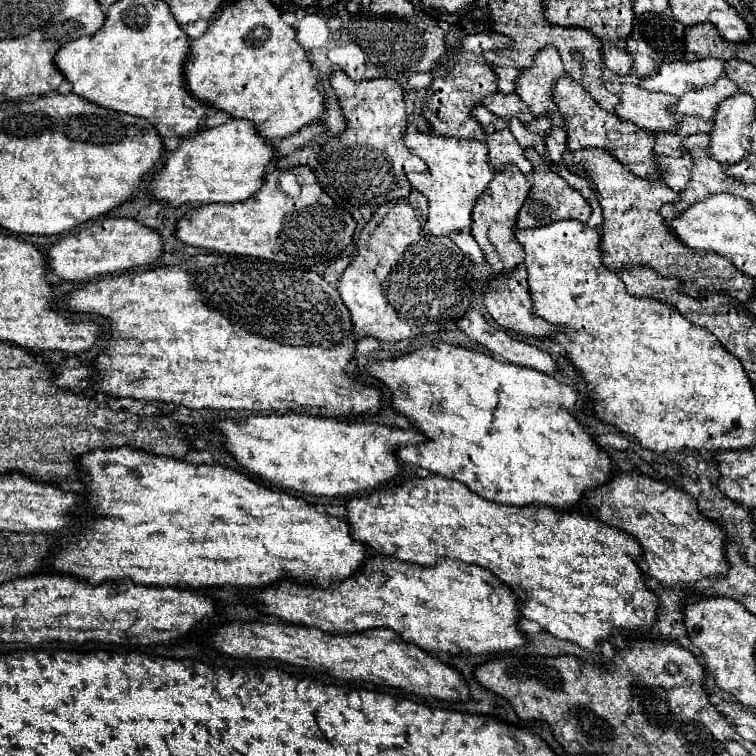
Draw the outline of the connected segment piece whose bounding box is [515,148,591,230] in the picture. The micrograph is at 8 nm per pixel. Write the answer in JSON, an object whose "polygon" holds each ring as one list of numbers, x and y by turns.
{"polygon":[[525,148,525,158,533,164,533,184,531,190,517,214,517,222,515,228,523,230,523,228,531,228,531,226,543,226,547,222,555,222,555,220,589,220,591,216,591,208,585,202,585,198,569,188,569,184,565,184,565,180,561,180,561,176,553,176,553,172,549,172,549,166,543,162,543,158,535,152,535,148]]}

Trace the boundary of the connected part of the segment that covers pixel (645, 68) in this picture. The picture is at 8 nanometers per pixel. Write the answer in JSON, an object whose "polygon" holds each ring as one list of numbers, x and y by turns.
{"polygon":[[645,12,645,14,635,14,633,20,633,30,627,40,627,50,633,56,633,70,635,74,641,76,653,76,657,72,659,64,663,60,681,60,683,58,683,30,685,26,675,22,671,18,671,12]]}

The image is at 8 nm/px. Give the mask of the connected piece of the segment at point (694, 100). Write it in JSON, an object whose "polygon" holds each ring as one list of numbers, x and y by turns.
{"polygon":[[721,76,713,86,705,86,699,90,691,90,683,94,669,110,675,114,695,114,709,120,717,108,717,104,733,94,739,94,735,84,729,78]]}

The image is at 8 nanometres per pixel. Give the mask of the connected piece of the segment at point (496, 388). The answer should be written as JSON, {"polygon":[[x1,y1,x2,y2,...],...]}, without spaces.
{"polygon":[[437,344,437,346,423,346,417,348,409,354,401,354,391,360,377,360,377,362,367,362,365,366,359,366,361,374,367,374,381,384,385,384,391,392,391,408,411,420,413,426,419,428,419,432,427,438,427,442,421,442,417,446,399,446,397,448,397,458,405,464,421,466,433,474,445,476,449,480,461,480,471,492,477,492,485,500,501,502,501,504,549,504,551,508,561,508,561,510,579,510,579,500,587,488,595,488,597,484,605,484,609,476,613,474,613,462,609,456,593,442,593,438,585,432,585,428,577,422,577,418,569,412,571,406,577,402,577,392,565,382,555,380,553,376,541,374,531,368,521,368,517,364,501,364,493,360,491,356,475,350,467,350,463,346,449,346,449,344]]}

